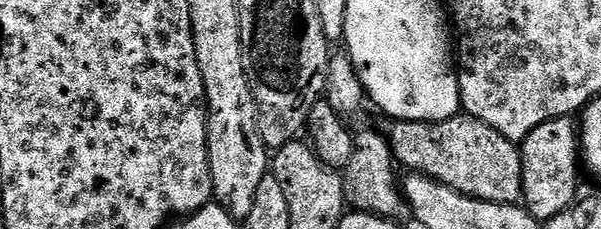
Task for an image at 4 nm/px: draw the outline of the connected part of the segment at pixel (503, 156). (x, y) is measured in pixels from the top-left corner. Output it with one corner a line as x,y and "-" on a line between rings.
460,113
442,122
399,122
388,123
387,137
389,148
393,153
394,163
398,167
406,166
406,171
434,178
439,184
447,184
447,188
455,188
463,196
478,198
484,202
503,202
513,204
521,197
521,152
518,143
507,140
507,136
499,136
495,128
483,124
483,120
475,120
467,113

